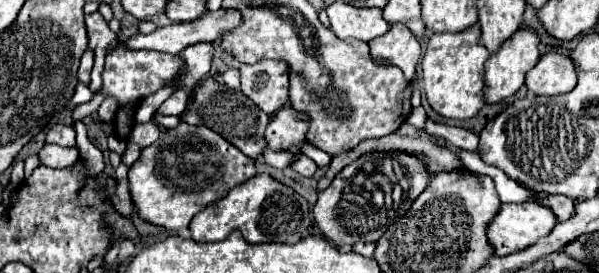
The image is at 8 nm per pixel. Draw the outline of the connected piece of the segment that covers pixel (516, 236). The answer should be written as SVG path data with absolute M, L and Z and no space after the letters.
M502 203L498 215L488 227L488 239L494 245L494 255L504 257L504 255L510 255L510 253L516 253L534 245L538 239L546 237L554 229L556 223L558 223L558 217L554 215L550 207L544 207L538 203L520 203L520 205Z

